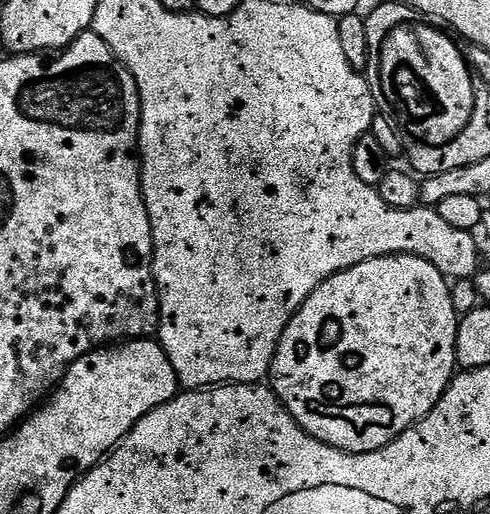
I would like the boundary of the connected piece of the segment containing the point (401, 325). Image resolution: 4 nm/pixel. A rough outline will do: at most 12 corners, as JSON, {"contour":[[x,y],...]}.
{"contour":[[436,265],[337,271],[269,382],[321,443],[372,453],[456,374]]}

